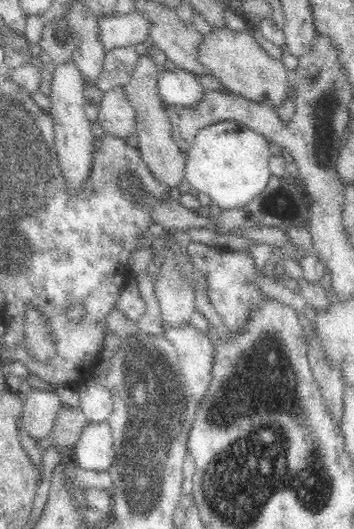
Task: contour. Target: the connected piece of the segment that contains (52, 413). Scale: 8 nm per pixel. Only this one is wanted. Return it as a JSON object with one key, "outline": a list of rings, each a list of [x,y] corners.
{"outline":[[[33,390],[25,397],[21,425],[32,441],[42,441],[50,435],[61,408],[54,392]]]}

